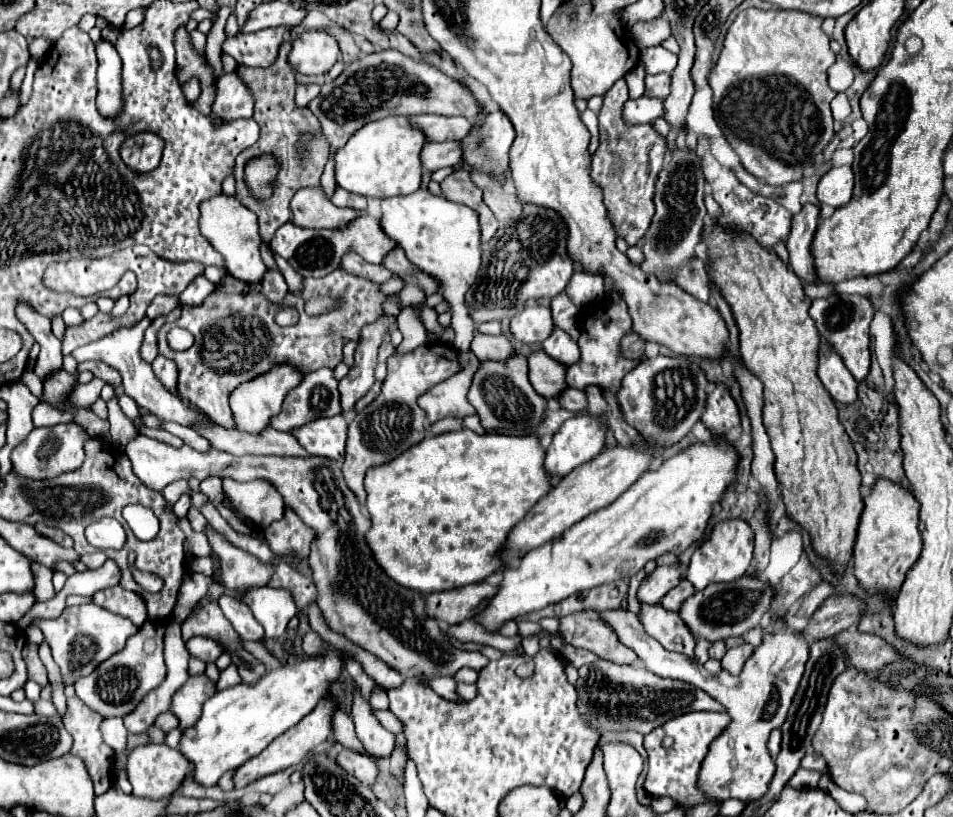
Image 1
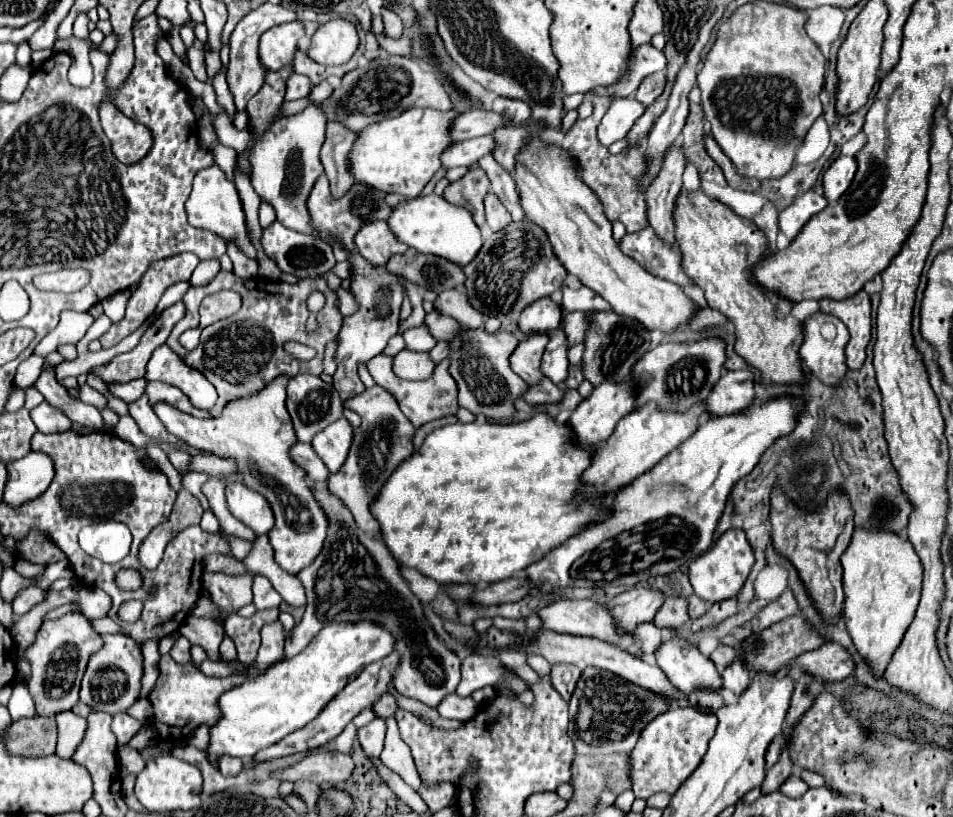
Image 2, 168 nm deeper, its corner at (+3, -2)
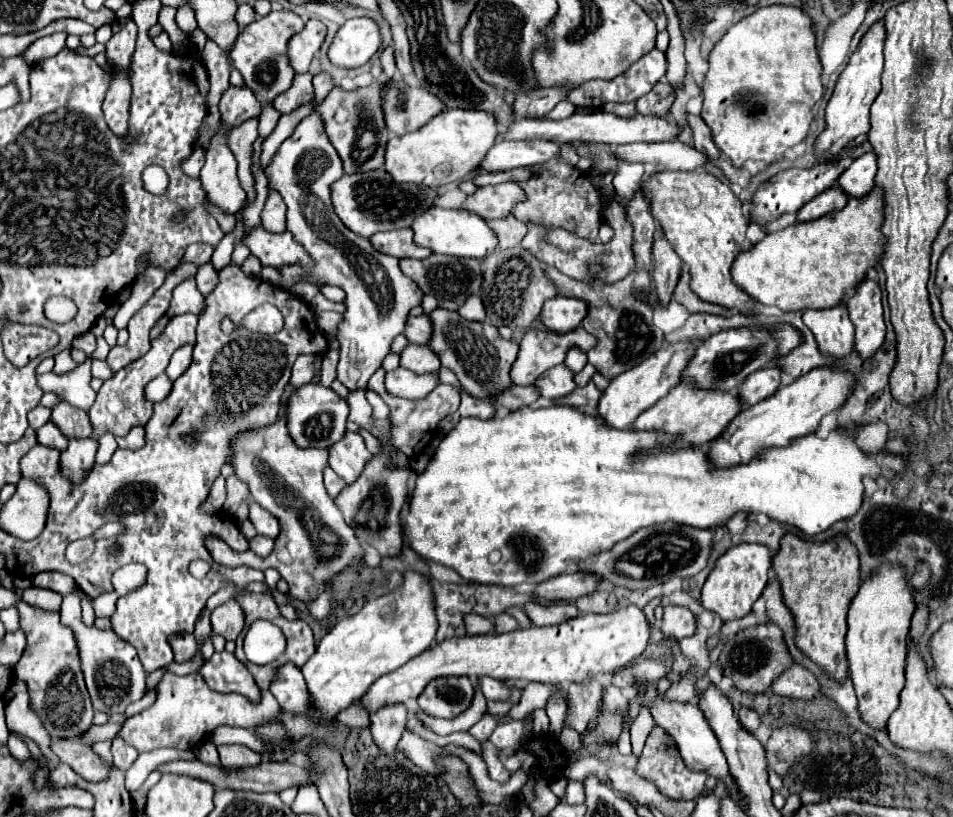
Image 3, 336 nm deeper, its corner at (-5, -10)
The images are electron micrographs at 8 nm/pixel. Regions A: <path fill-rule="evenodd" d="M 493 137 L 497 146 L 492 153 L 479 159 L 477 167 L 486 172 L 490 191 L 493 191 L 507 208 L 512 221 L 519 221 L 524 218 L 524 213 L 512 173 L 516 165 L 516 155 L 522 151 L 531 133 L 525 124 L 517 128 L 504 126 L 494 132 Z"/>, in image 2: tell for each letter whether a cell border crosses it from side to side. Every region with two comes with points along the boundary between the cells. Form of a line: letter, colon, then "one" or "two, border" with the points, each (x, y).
A: two, border (492, 152), (494, 159), (505, 170), (512, 172)

